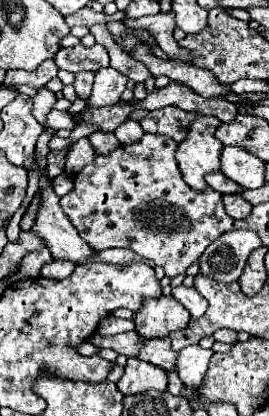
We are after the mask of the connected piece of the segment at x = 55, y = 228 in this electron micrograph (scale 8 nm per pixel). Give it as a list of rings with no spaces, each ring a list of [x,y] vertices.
[[[43,175],[41,177],[41,183],[39,183],[39,191],[43,195],[43,201],[41,201],[41,207],[39,207],[39,213],[37,213],[37,221],[33,225],[33,231],[43,237],[51,249],[51,255],[55,259],[65,259],[65,261],[71,261],[75,265],[83,265],[83,263],[91,263],[91,261],[101,261],[101,263],[113,263],[113,265],[127,265],[127,263],[145,263],[155,267],[153,261],[137,255],[135,251],[129,251],[129,249],[105,249],[105,251],[97,251],[93,247],[89,247],[85,243],[85,239],[79,237],[79,233],[75,231],[75,227],[71,225],[71,221],[67,219],[67,215],[61,211],[59,207],[59,197],[53,193],[53,187],[51,183],[47,181],[47,177]]]

